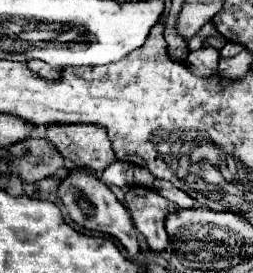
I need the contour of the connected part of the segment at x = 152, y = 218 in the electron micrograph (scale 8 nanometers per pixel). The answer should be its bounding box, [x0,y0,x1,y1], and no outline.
[125,185,177,251]

